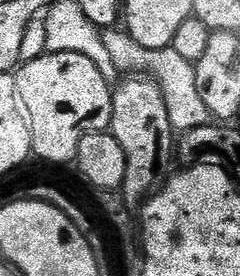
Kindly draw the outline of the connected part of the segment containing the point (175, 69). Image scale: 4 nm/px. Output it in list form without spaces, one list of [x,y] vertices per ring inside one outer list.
[[[118,27],[105,28],[101,35],[115,67],[122,75],[153,75],[163,90],[163,96],[166,97],[166,109],[175,132],[193,131],[195,128],[211,124],[212,114],[203,104],[202,95],[198,92],[195,64],[183,60],[172,47],[163,47],[160,50],[146,49]]]

